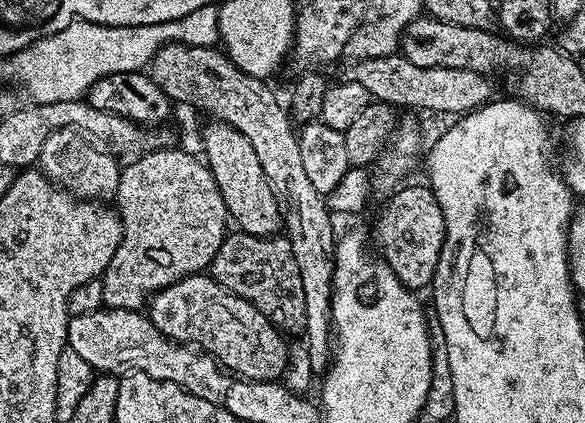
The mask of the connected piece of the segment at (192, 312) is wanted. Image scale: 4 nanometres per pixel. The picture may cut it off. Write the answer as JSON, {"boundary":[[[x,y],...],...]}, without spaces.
{"boundary":[[[207,274],[186,276],[163,288],[149,300],[153,326],[170,340],[202,349],[227,372],[244,380],[278,381],[289,363],[289,344],[245,298],[233,294]]]}

